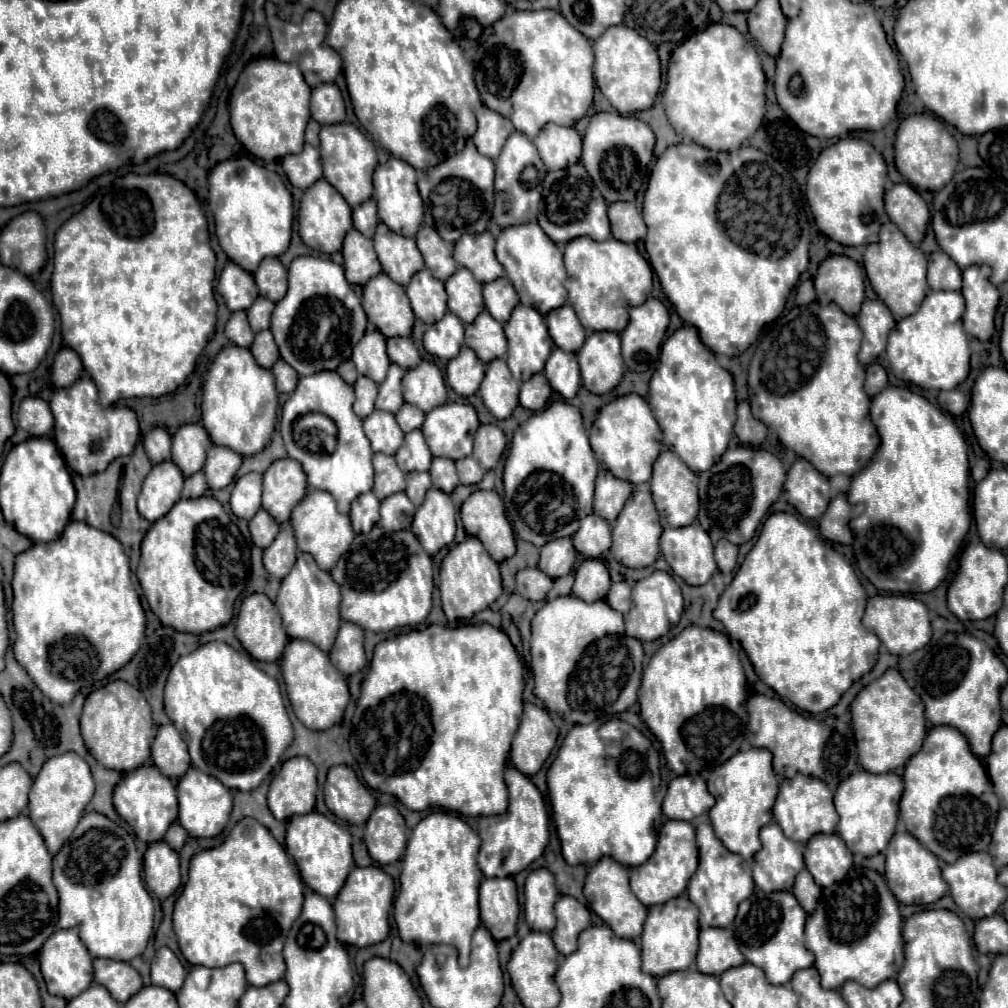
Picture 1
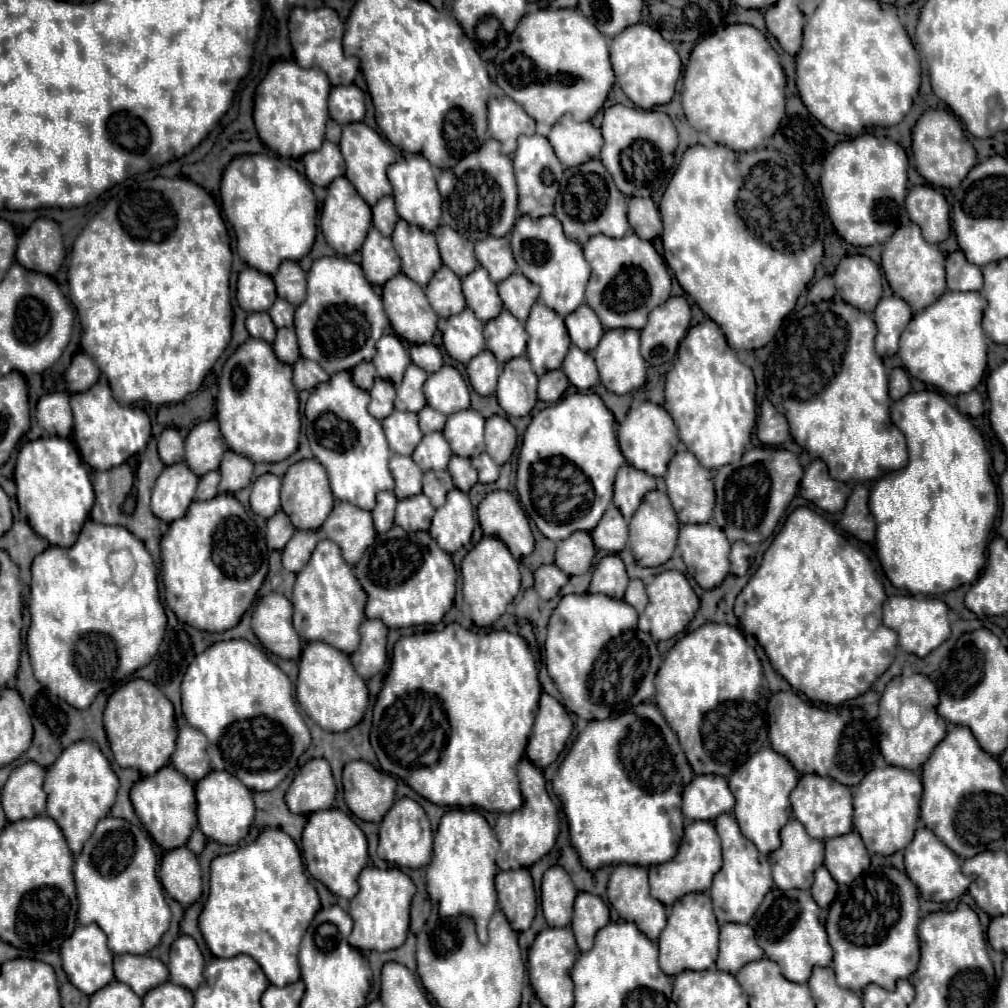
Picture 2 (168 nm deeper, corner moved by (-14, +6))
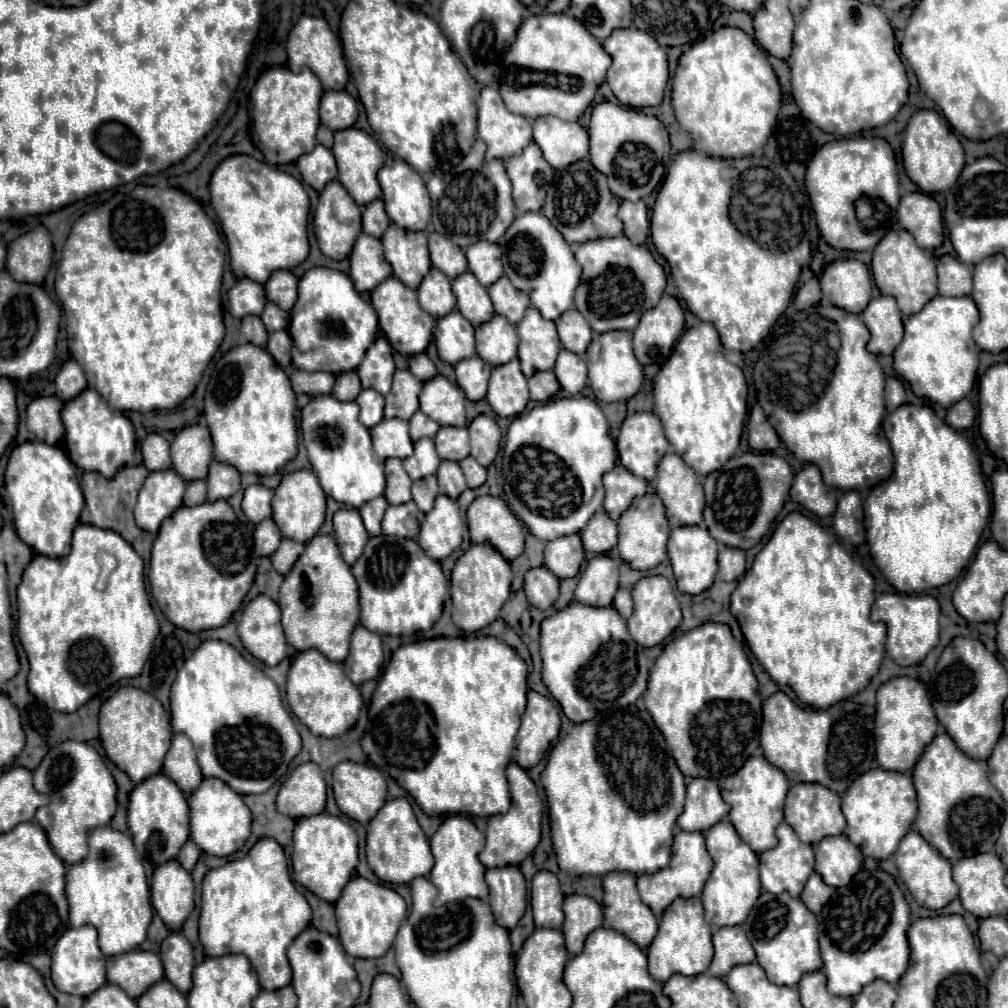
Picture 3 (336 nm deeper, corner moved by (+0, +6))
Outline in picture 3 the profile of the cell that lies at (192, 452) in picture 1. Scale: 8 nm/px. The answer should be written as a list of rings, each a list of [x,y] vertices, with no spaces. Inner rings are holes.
[[[206,422],[186,426],[172,442],[172,468],[186,480],[200,480],[212,462],[212,440]]]

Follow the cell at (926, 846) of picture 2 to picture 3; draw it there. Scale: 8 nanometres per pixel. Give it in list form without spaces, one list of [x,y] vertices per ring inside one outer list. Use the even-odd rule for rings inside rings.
[[[910,830],[904,836],[904,840],[900,840],[894,858],[896,858],[896,866],[898,866],[902,882],[906,884],[906,888],[910,890],[910,894],[914,896],[914,900],[920,906],[938,910],[938,908],[944,908],[950,900],[954,900],[958,896],[958,888],[952,878],[950,862],[944,856],[940,856],[940,852],[936,852],[936,848],[932,848],[918,832]]]

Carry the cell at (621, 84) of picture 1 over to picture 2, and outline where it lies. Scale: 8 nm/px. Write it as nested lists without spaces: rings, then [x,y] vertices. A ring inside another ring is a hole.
[[[642,22],[626,28],[622,36],[616,36],[612,40],[610,60],[616,72],[616,84],[638,108],[650,110],[654,106],[668,104],[672,100],[676,82],[682,74],[682,62],[676,48],[668,40],[664,40],[658,30]]]

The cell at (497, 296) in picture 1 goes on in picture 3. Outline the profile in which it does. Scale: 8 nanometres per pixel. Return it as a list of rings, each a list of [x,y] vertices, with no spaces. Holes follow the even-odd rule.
[[[506,276],[496,280],[496,284],[488,286],[488,292],[492,296],[492,304],[496,308],[496,314],[508,318],[510,324],[520,322],[524,316],[524,310],[530,306],[528,294],[514,288]]]

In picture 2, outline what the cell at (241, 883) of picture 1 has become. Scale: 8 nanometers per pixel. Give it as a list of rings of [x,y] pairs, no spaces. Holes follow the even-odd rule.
[[[266,828],[252,844],[214,858],[210,896],[200,914],[200,930],[214,956],[254,956],[270,984],[286,986],[300,980],[300,940],[318,910],[318,892],[304,874],[298,846],[284,830]]]

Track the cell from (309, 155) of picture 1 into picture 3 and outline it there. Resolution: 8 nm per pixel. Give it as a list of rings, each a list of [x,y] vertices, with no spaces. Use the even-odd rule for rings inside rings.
[[[316,144],[316,148],[304,156],[300,156],[300,160],[296,162],[302,180],[312,186],[314,190],[324,190],[324,186],[336,178],[336,160],[332,156],[332,152],[322,146]]]

